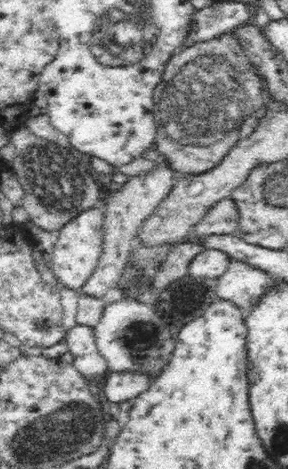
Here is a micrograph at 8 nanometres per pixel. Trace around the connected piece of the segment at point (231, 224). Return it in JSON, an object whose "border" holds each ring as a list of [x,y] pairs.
{"border":[[[222,199],[208,209],[208,212],[192,228],[198,237],[217,234],[236,234],[238,230],[238,209],[231,199]]]}

